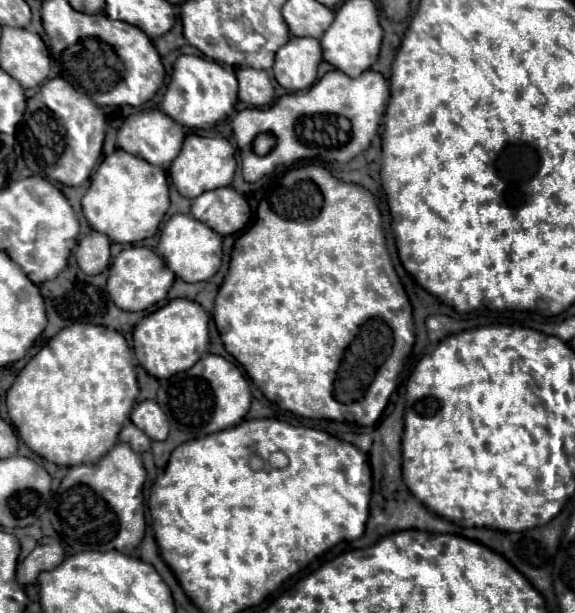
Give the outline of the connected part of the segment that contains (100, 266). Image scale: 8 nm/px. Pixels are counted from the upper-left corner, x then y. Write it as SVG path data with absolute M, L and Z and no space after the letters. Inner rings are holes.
M90 231L78 243L76 261L86 275L104 273L110 265L110 239L98 231Z

